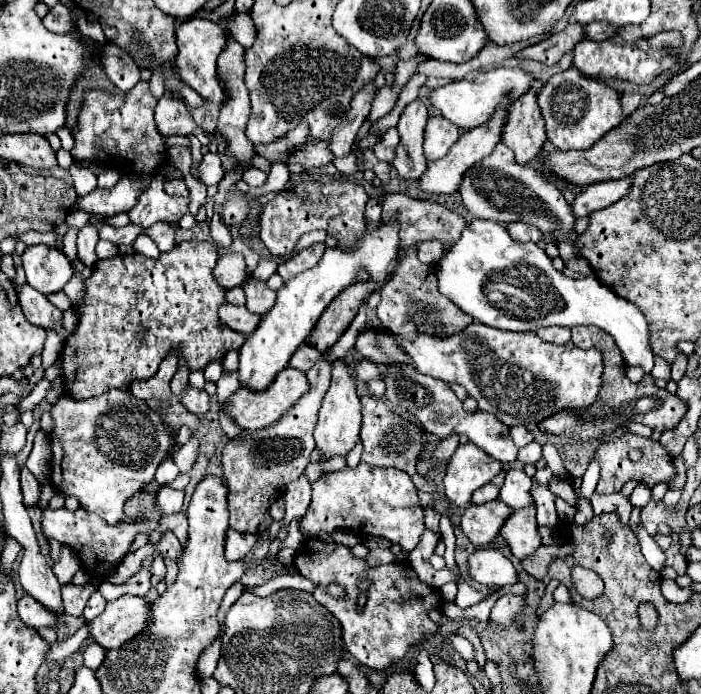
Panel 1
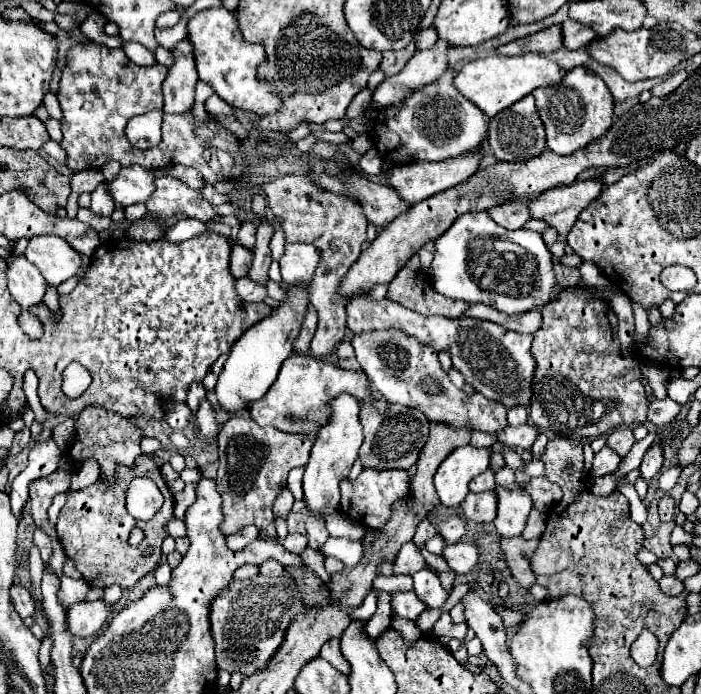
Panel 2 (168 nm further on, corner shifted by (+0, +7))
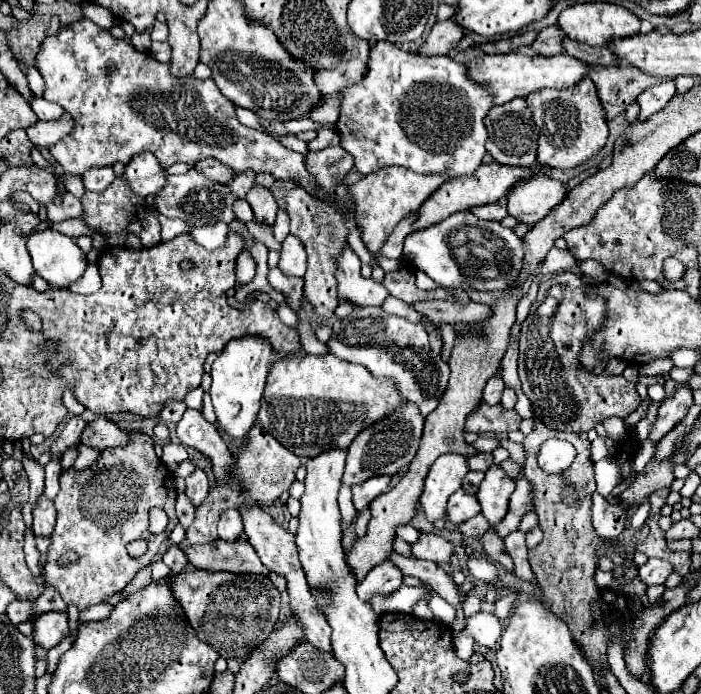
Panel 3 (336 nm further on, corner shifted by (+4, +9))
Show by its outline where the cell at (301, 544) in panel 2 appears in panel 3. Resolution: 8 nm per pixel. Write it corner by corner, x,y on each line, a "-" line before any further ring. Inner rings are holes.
217,539
211,545
193,545
185,553
189,557
189,563
193,563
197,569
269,575
269,569
259,561
255,549
249,543
227,543

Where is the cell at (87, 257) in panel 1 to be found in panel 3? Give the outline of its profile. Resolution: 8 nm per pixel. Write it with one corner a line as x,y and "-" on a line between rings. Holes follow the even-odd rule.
105,165
103,169
89,169
87,173
83,173
83,183
85,183
85,189
89,191
103,191
111,185
111,181
115,179
115,173
113,173
113,167
111,165

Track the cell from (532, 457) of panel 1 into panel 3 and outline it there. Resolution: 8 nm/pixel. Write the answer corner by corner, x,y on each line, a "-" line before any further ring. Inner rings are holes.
485,401
479,403
479,409
467,417
465,431
473,433
509,433
519,429
521,417
515,409
503,409
501,405
487,405

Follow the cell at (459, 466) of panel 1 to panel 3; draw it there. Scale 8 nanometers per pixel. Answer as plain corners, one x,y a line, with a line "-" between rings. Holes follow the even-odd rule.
447,453
439,457
427,477
425,477
425,487
419,497
419,505
425,511
425,517
433,523
439,517
445,517
445,505
447,499
461,489
461,481
467,475
469,467
463,455
457,453

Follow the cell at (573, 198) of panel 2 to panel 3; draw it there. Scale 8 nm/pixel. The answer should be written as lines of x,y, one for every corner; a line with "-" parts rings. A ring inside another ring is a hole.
533,175
527,181
519,181
519,185
511,189
507,195
507,211
519,223
535,225
553,207
557,207
565,195
567,189
561,181

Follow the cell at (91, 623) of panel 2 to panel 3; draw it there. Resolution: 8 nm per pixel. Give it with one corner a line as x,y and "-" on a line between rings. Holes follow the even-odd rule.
59,611
43,613
31,625
33,625
35,645
39,645
43,649
55,647
57,643
61,643
69,635
67,613
59,613

